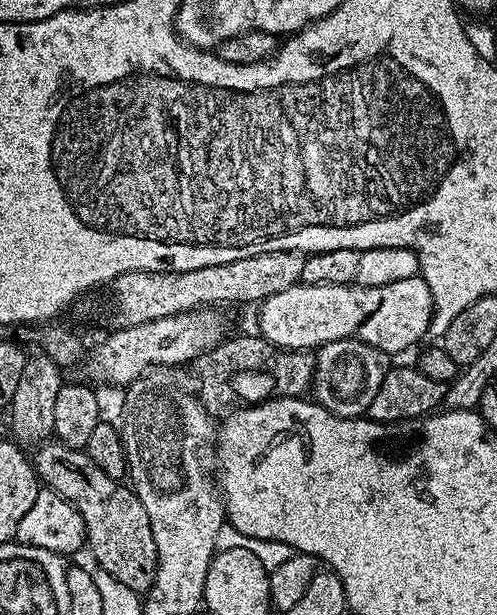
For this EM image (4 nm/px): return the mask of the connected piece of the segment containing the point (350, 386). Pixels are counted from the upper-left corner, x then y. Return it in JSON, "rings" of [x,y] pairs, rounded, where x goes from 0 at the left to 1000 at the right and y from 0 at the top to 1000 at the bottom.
{"rings":[[[716,548],[666,554],[636,566],[630,585],[628,647],[682,678],[698,685],[716,683],[732,676],[746,652],[755,652],[755,639],[763,639],[763,626],[771,626],[771,613],[779,602],[775,589],[779,584],[769,572]]]}

